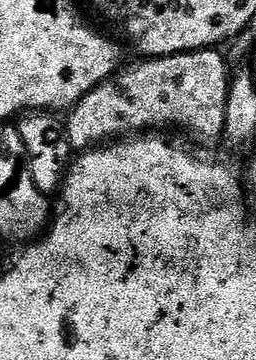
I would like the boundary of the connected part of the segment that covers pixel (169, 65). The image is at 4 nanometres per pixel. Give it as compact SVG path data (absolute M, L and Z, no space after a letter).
M201 48L195 52L142 58L139 64L127 63L125 67L109 76L100 86L96 86L80 102L69 109L65 117L66 136L71 149L89 150L131 134L142 134L147 130L166 130L162 128L183 128L191 132L198 140L210 144L213 140L221 141L224 136L228 90L232 79L232 68L226 65L218 48Z

